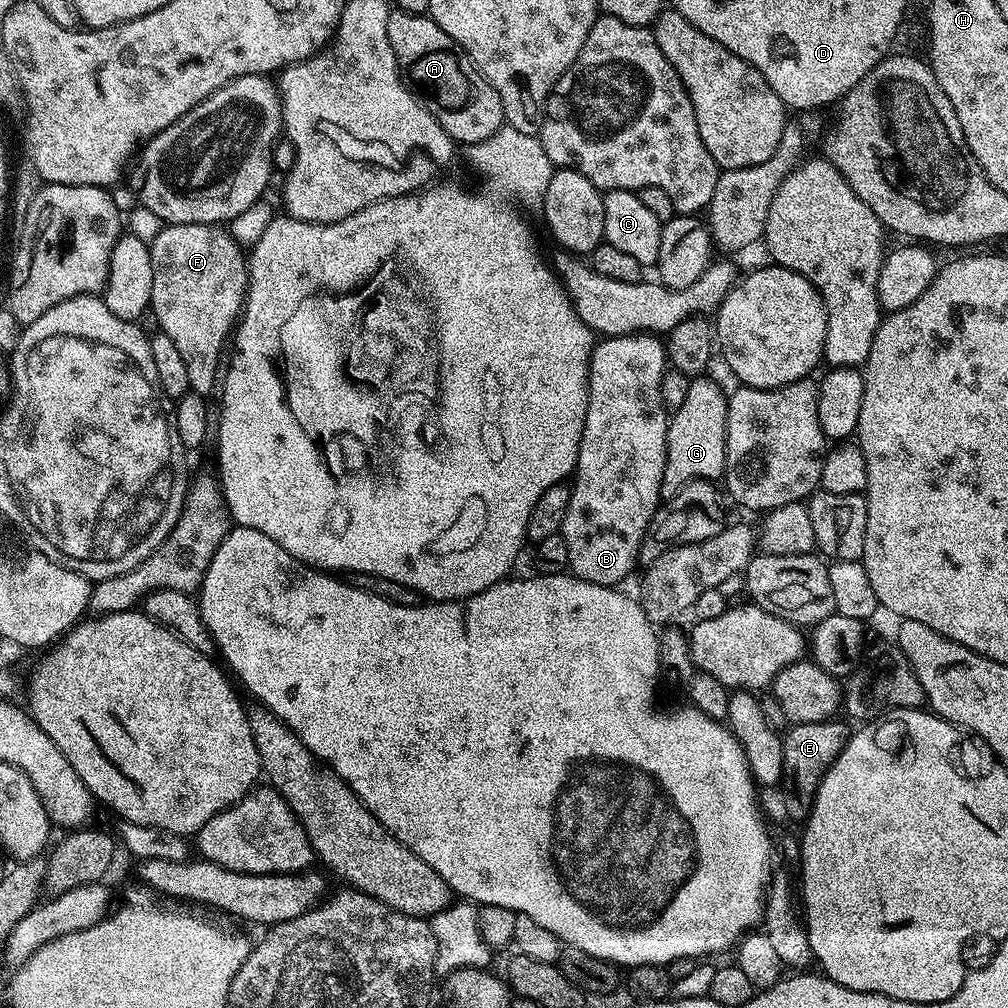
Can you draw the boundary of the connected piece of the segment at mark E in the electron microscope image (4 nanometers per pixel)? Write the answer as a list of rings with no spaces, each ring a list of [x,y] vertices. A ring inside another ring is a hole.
[[[840,718],[822,722],[791,725],[783,733],[784,742],[784,812],[792,820],[807,821],[816,801],[816,791],[830,766],[842,754],[850,735],[850,728]],[[788,732],[788,733],[787,733]]]

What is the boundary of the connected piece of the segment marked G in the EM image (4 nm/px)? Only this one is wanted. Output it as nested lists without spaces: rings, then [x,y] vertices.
[[[701,374],[689,379],[686,398],[677,412],[671,413],[666,434],[666,466],[661,497],[677,496],[692,480],[719,481],[724,475],[726,462],[726,418],[728,396],[716,380],[707,380]]]

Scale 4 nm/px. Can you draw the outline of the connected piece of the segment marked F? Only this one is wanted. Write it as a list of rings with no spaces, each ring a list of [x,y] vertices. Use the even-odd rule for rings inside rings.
[[[170,224],[150,241],[152,265],[154,266],[154,286],[152,287],[151,315],[156,315],[156,328],[174,342],[178,355],[185,363],[189,375],[188,387],[202,397],[213,390],[220,376],[220,355],[224,352],[224,342],[229,341],[238,317],[246,303],[248,291],[248,261],[246,252],[236,245],[236,240],[223,227],[215,224]]]

